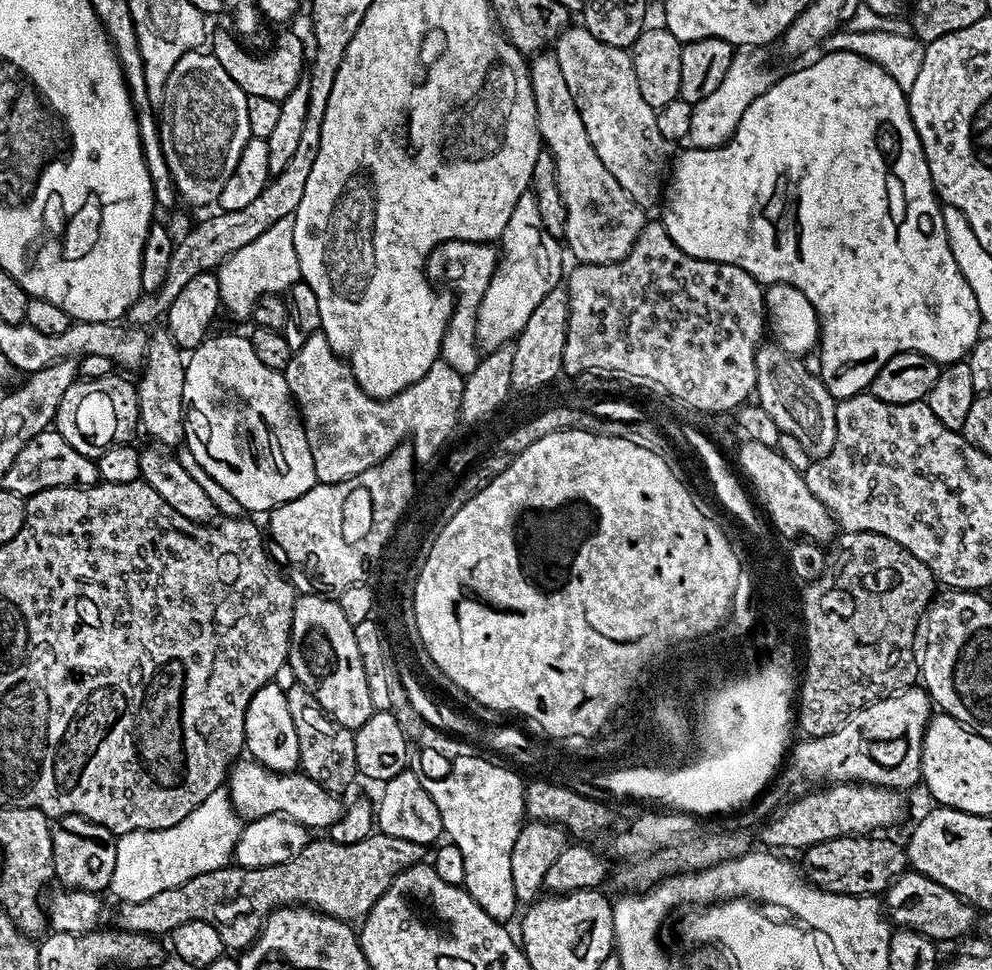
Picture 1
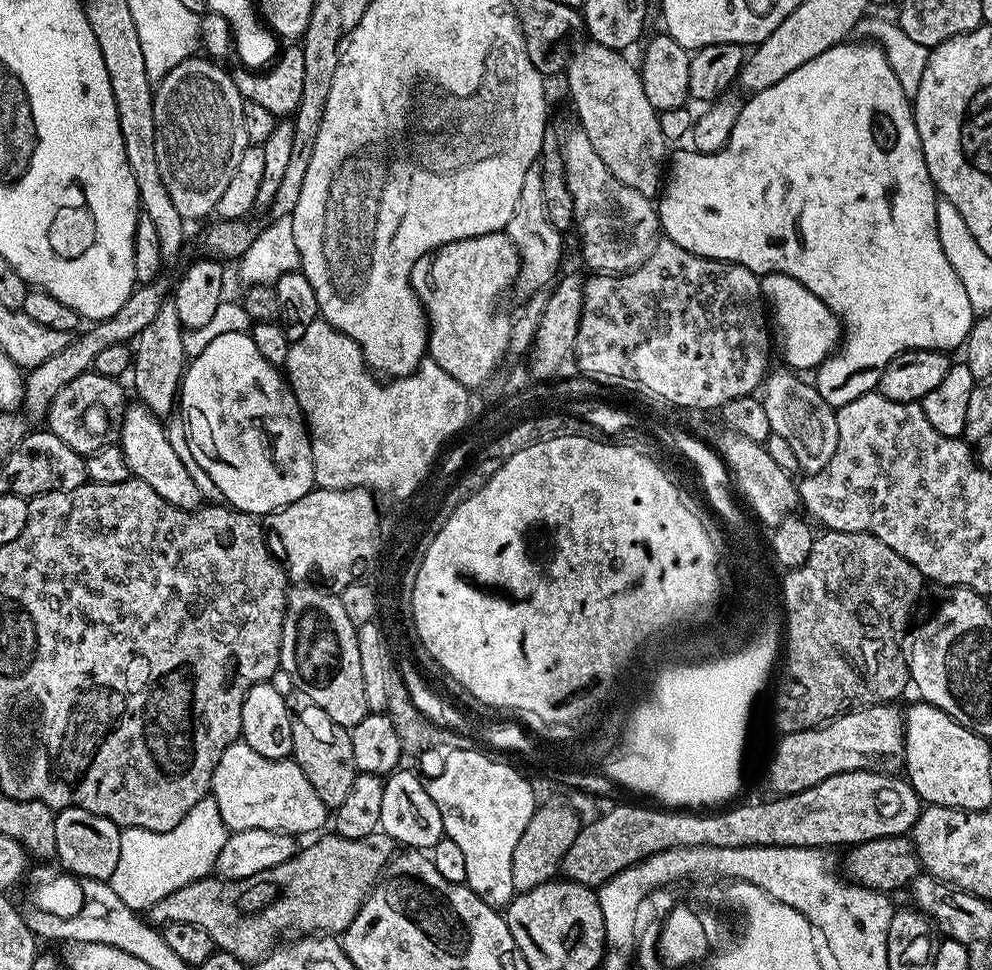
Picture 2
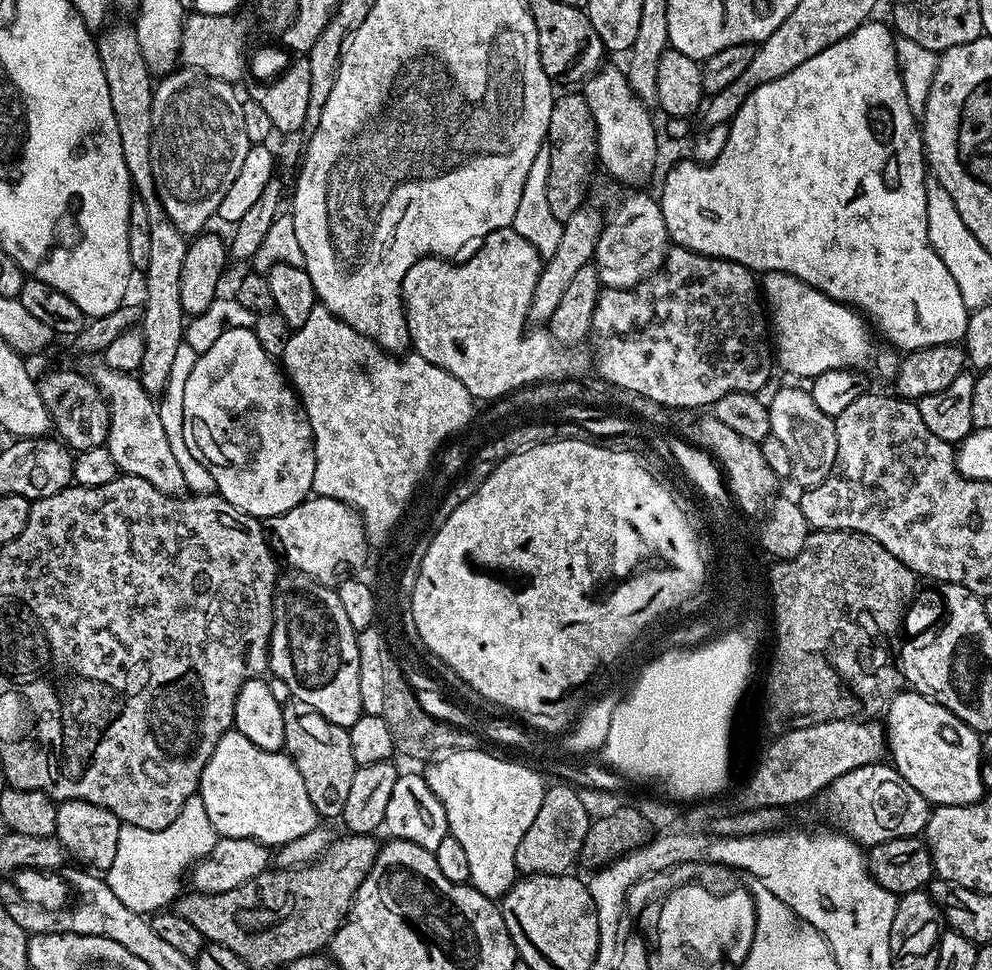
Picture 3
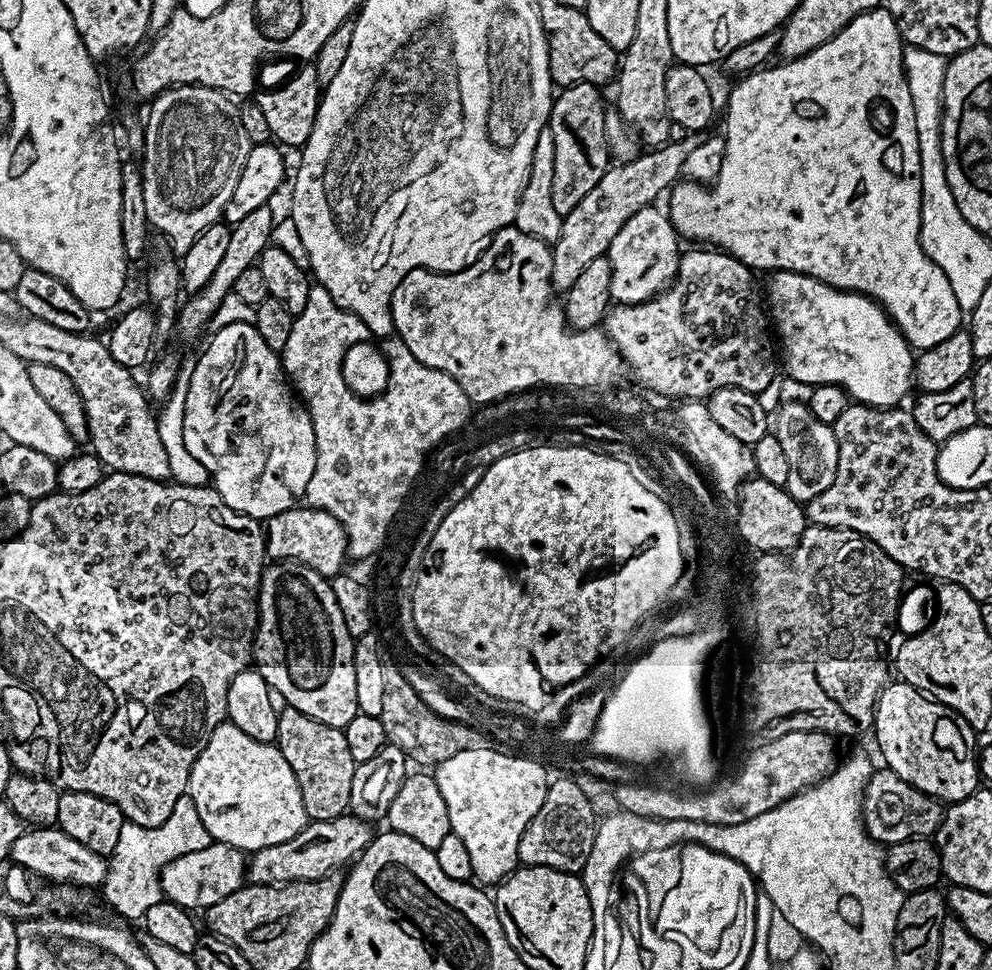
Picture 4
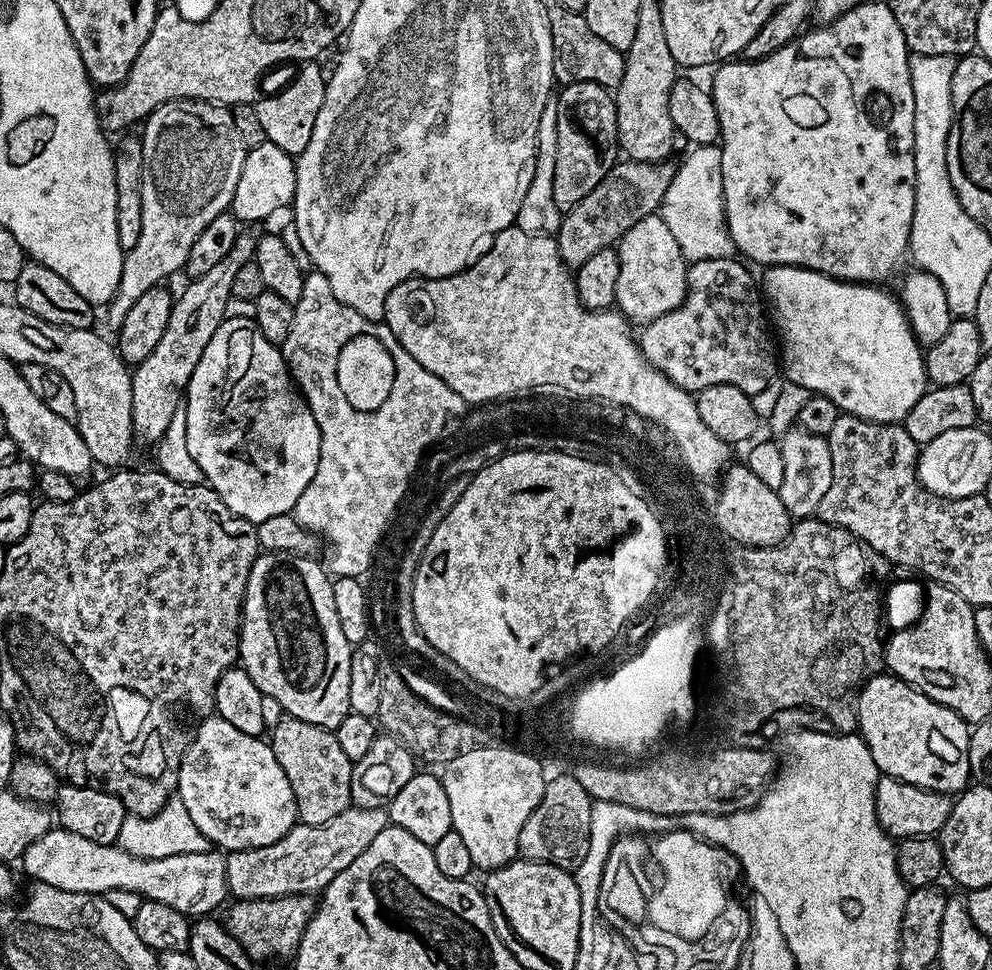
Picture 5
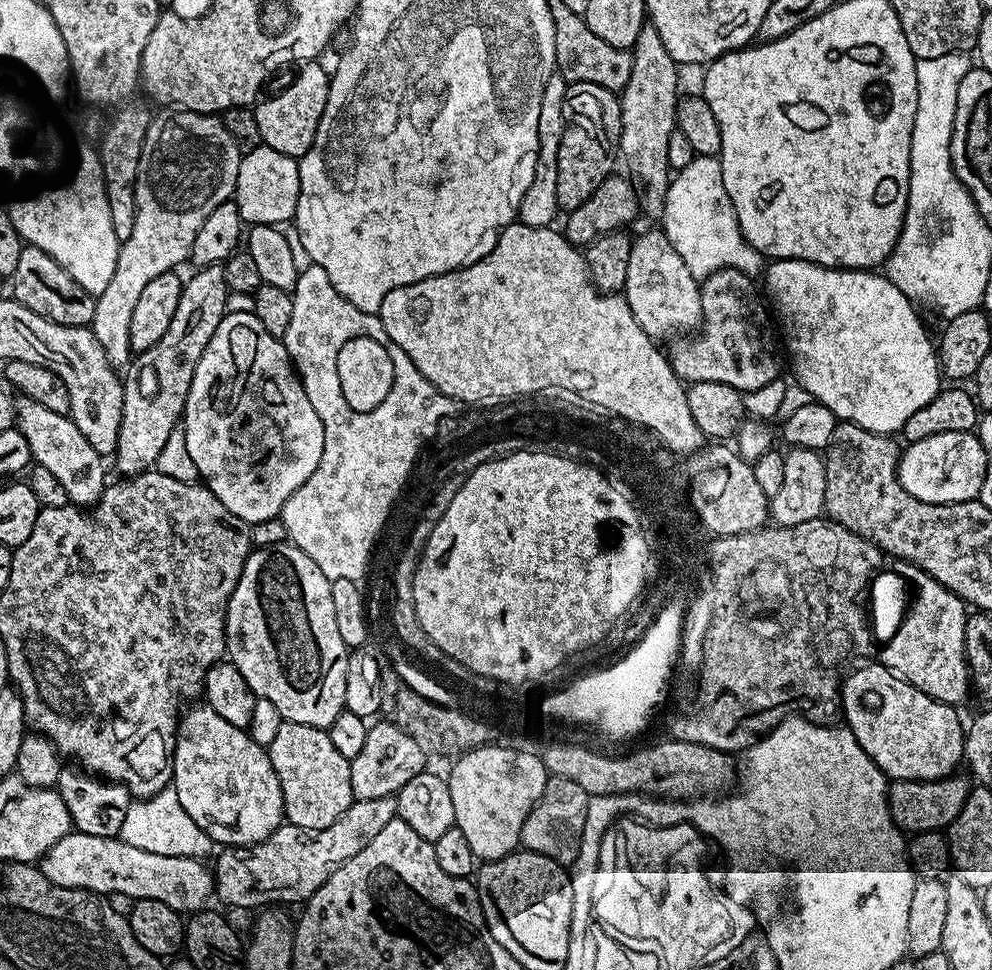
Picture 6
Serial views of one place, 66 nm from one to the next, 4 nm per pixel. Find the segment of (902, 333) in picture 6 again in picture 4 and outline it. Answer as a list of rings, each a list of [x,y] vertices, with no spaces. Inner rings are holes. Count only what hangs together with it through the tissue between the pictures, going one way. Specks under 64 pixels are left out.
[[[773,271],[768,280],[768,292],[766,288],[766,308],[770,313],[771,323],[774,325],[775,335],[778,337],[779,347],[782,349],[782,368],[788,371],[788,376],[792,380],[797,380],[800,384],[815,386],[818,384],[833,384],[847,392],[849,397],[857,404],[869,404],[872,408],[894,408],[901,403],[900,400],[911,389],[914,384],[914,349],[900,331],[897,330],[892,319],[887,312],[880,307],[876,301],[869,296],[859,296],[856,292],[843,292],[840,288],[831,288],[821,280],[810,278],[806,274],[797,272],[777,272]]]

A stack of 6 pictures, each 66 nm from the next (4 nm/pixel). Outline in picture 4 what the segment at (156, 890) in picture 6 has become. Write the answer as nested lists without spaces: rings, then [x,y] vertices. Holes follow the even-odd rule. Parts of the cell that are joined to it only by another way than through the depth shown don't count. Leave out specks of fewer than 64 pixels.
[[[32,826],[25,830],[18,842],[12,844],[10,860],[15,867],[30,870],[45,882],[67,882],[86,889],[91,889],[92,884],[103,885],[109,866],[105,857],[94,854],[94,850],[86,850],[82,842],[74,842],[70,834],[55,826]],[[215,842],[206,845],[194,854],[182,854],[174,862],[160,871],[160,891],[163,899],[172,900],[178,906],[189,910],[207,910],[214,902],[222,902],[234,890],[244,887],[246,883],[246,856],[239,848],[229,844]]]

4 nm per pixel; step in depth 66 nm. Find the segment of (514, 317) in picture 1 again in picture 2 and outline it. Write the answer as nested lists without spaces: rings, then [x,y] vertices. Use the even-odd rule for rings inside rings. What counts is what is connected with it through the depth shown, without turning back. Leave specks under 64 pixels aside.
[[[539,166],[530,169],[522,182],[522,191],[514,205],[514,214],[510,214],[506,233],[519,256],[518,271],[514,276],[517,286],[524,294],[543,293],[561,275],[560,259],[564,256],[565,237],[556,229],[554,222],[550,222],[550,214],[546,214],[546,194],[542,191],[542,170]]]

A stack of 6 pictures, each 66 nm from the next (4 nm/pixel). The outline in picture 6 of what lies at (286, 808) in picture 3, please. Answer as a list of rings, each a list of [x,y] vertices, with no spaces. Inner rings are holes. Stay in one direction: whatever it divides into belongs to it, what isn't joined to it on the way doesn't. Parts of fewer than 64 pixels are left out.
[[[201,706],[201,708],[192,708],[188,713],[186,712],[179,717],[176,730],[176,748],[172,751],[171,787],[176,789],[178,802],[182,802],[186,814],[190,814],[190,818],[194,818],[194,822],[198,822],[198,826],[202,826],[202,830],[217,845],[235,846],[238,844],[257,844],[262,842],[267,836],[274,834],[274,830],[278,830],[281,824],[285,823],[282,786],[278,782],[278,774],[274,774],[274,766],[270,762],[265,745],[254,742],[251,735],[245,729],[238,726],[230,726],[230,722],[226,722],[226,718],[222,718],[213,708]]]

